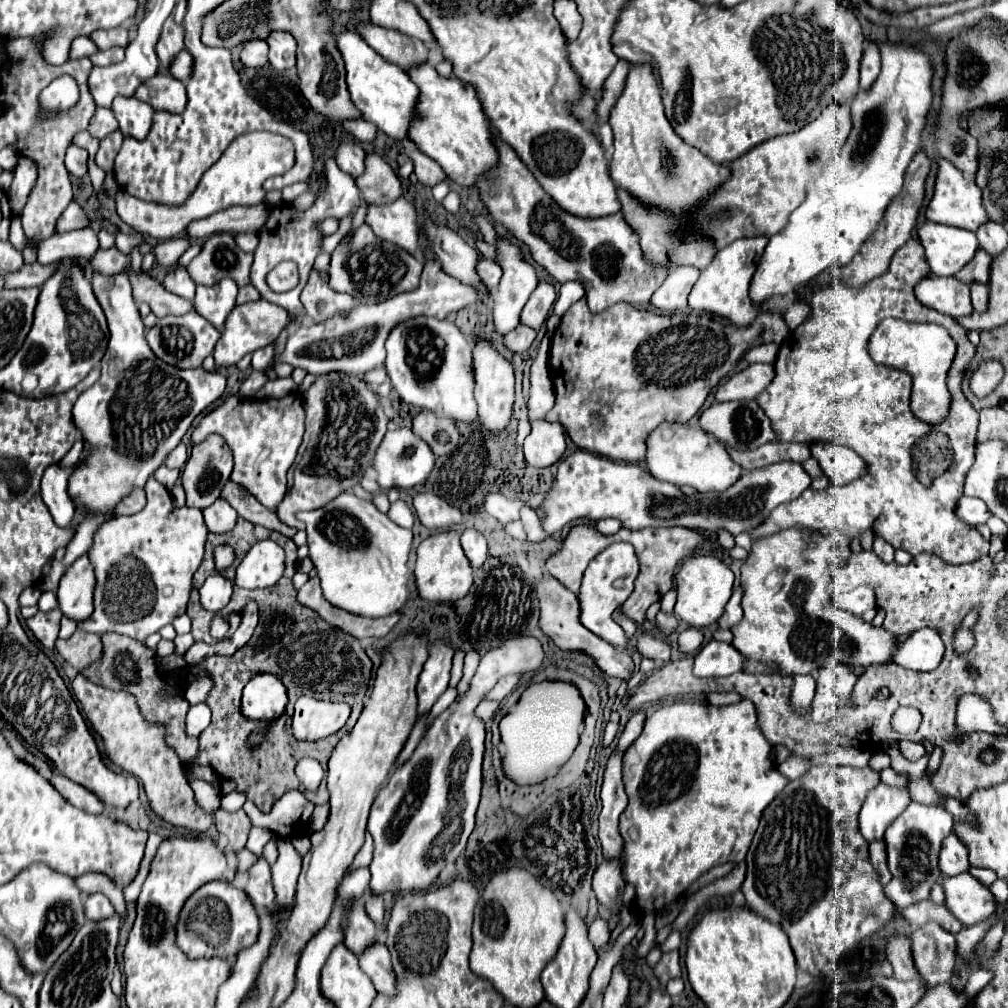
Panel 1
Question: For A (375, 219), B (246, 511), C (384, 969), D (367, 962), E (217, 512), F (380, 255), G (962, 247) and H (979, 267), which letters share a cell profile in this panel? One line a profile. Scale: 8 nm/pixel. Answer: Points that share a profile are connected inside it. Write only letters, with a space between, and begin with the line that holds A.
A
B
C D
E
F
G
H

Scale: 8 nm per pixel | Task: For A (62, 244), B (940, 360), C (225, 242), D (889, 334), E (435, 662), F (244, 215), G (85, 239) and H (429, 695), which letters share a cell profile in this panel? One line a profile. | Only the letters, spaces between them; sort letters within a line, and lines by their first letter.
A G
B D
C
E H
F

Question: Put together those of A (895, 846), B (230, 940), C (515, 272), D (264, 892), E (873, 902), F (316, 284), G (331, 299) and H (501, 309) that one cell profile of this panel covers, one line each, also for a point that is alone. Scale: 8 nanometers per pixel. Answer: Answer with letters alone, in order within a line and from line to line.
A
B
C H
D
E
F G

